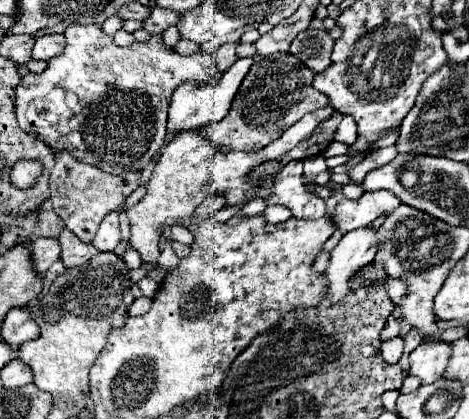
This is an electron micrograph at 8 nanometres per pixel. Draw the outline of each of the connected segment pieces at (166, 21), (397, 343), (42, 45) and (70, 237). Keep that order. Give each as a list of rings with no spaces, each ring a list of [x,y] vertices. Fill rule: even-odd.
[[[152,6],[150,8],[150,16],[142,22],[142,26],[150,34],[160,34],[160,32],[164,32],[168,26],[172,26],[176,22],[178,22],[178,14],[176,12],[164,10],[164,8],[158,8],[158,6]]]
[[[402,338],[384,340],[384,342],[380,344],[380,354],[382,354],[382,358],[384,358],[388,364],[396,364],[398,358],[402,356],[402,346],[404,346]]]
[[[48,34],[36,38],[36,44],[32,48],[32,58],[36,60],[52,60],[54,56],[62,54],[64,50],[64,34]]]
[[[68,228],[62,230],[60,238],[58,238],[60,246],[62,246],[62,260],[66,268],[72,266],[80,266],[86,264],[94,254],[98,254],[98,250],[92,244],[84,244],[74,232],[70,232]]]

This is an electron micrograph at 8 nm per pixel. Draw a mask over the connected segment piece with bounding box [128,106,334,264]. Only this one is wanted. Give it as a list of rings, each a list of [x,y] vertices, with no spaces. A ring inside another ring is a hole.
[[[324,106],[316,112],[306,114],[300,122],[292,124],[288,130],[284,130],[284,134],[274,140],[272,144],[268,144],[266,148],[260,148],[258,152],[240,152],[240,150],[232,150],[232,148],[216,148],[206,136],[202,136],[200,130],[184,130],[180,134],[176,134],[170,144],[164,148],[160,160],[156,162],[154,170],[152,170],[152,178],[146,186],[146,196],[134,204],[132,208],[128,208],[128,220],[130,220],[130,246],[134,250],[138,250],[138,254],[142,256],[142,260],[146,264],[154,264],[160,256],[160,248],[158,248],[158,238],[160,238],[160,226],[166,224],[168,218],[190,218],[196,210],[196,206],[202,204],[204,198],[208,196],[224,196],[226,204],[224,206],[238,206],[248,202],[248,196],[252,194],[250,200],[256,198],[268,198],[274,190],[274,182],[278,174],[270,174],[258,180],[248,180],[248,172],[268,160],[280,160],[288,150],[292,150],[298,142],[302,142],[304,138],[312,136],[312,132],[316,130],[316,126],[324,120],[328,120],[334,114],[332,106]]]

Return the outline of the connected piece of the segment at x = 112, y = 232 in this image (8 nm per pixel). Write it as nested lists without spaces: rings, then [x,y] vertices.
[[[110,212],[100,222],[100,228],[96,232],[96,238],[92,244],[100,252],[112,252],[120,244],[120,226],[118,226],[118,212]]]

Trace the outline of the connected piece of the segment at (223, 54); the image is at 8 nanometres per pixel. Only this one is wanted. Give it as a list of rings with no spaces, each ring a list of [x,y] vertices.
[[[222,44],[216,50],[216,66],[220,72],[228,70],[234,60],[236,60],[236,44]]]

